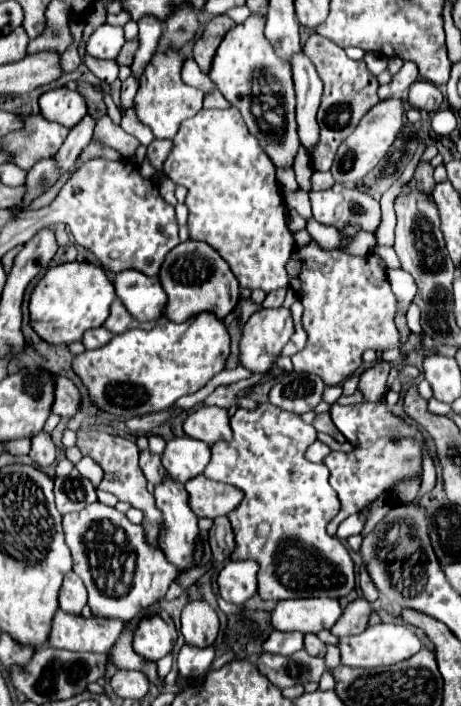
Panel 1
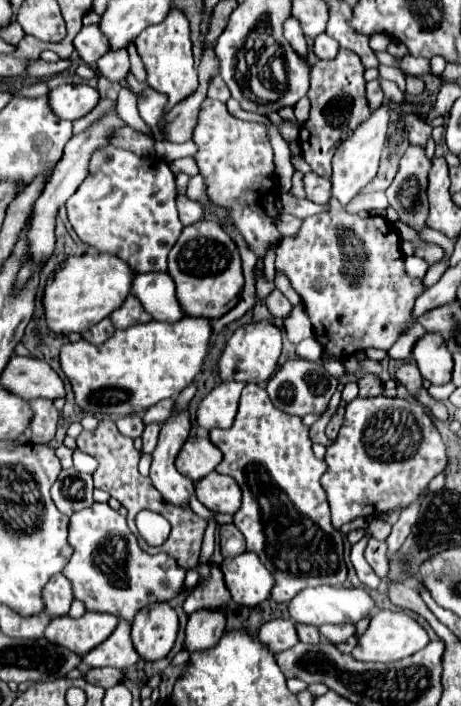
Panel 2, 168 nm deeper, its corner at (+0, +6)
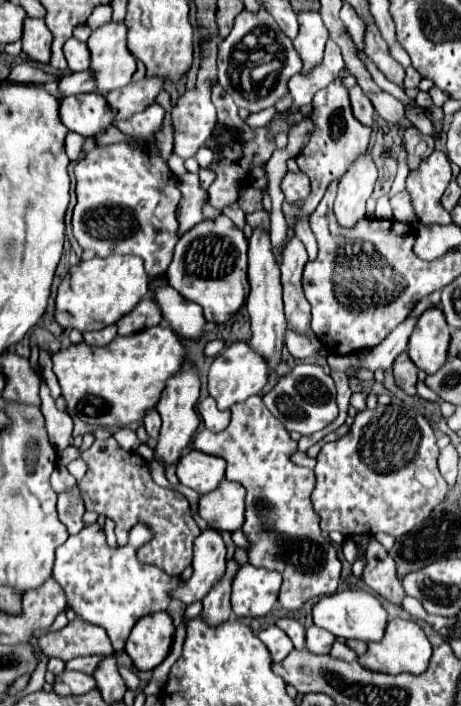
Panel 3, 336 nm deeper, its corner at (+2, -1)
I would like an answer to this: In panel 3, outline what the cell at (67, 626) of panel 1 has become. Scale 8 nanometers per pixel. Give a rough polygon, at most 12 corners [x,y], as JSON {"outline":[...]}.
{"outline":[[80,617],[40,639],[62,661],[114,653],[106,631]]}

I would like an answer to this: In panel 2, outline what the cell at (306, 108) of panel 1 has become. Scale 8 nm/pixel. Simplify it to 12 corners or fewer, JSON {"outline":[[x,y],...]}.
{"outline":[[294,18],[284,22],[290,46],[308,62],[308,44]]}

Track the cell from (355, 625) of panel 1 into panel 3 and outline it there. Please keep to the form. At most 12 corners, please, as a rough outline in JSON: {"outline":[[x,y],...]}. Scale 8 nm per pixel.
{"outline":[[308,627],[308,651],[326,655],[334,639],[332,633],[316,627]]}

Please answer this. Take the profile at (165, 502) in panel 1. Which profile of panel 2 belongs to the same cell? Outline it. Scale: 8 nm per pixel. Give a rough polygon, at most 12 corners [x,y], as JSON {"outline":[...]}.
{"outline":[[188,412],[162,424],[150,480],[170,504],[190,504],[194,482],[176,466],[190,432]]}

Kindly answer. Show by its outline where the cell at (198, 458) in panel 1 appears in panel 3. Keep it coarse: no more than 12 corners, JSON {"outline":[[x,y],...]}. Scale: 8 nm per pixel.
{"outline":[[188,451],[178,463],[178,479],[198,495],[224,479],[226,461]]}

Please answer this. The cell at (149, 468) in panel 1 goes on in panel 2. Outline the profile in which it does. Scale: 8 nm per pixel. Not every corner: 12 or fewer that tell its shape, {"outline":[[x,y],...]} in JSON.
{"outline":[[158,424],[142,432],[142,452],[152,454],[158,442]]}

